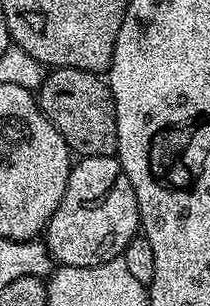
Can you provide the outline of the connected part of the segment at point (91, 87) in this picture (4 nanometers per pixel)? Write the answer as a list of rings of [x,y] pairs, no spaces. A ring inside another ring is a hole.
[[[60,67],[51,70],[36,92],[38,108],[56,125],[75,156],[118,153],[116,105],[110,84],[101,74],[84,69]]]

